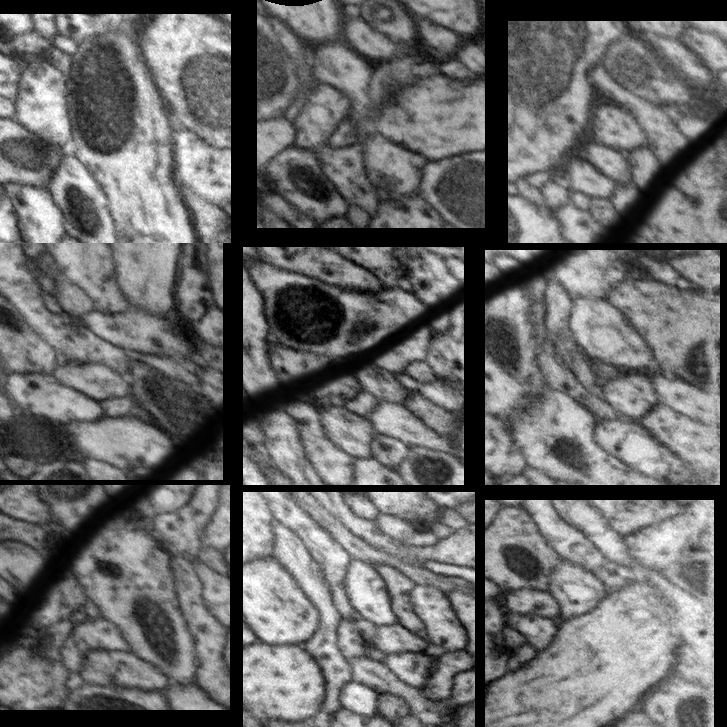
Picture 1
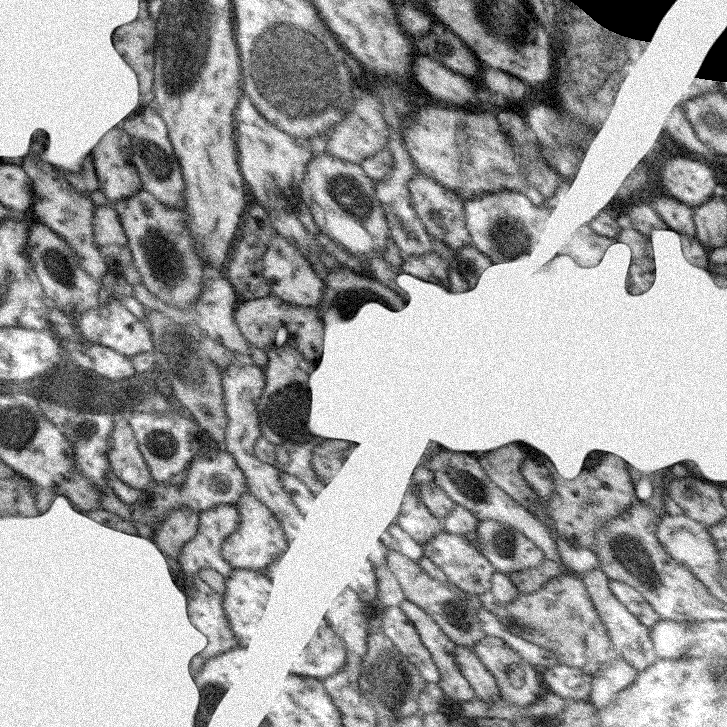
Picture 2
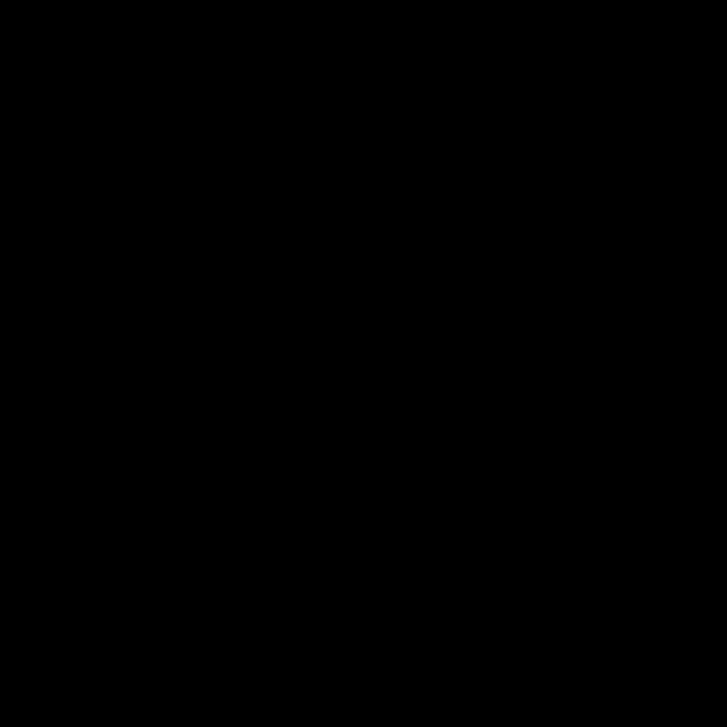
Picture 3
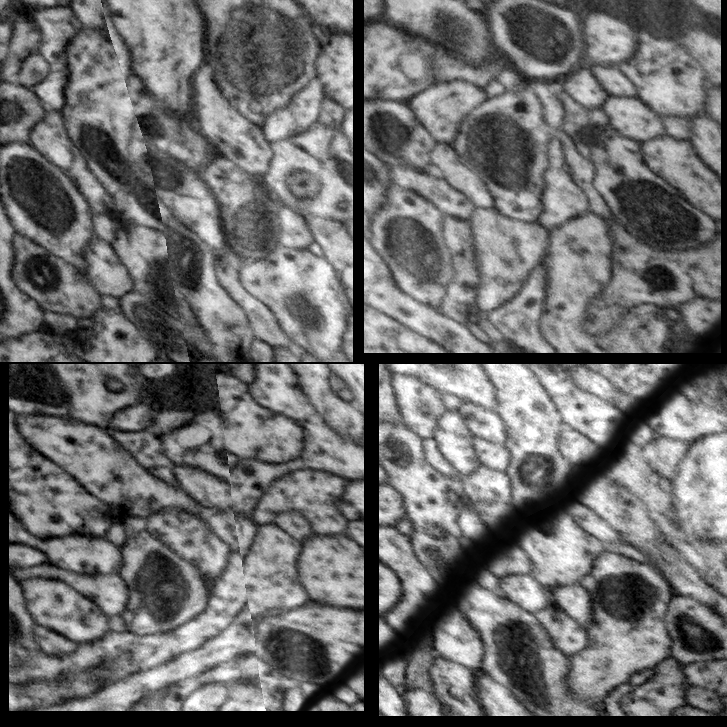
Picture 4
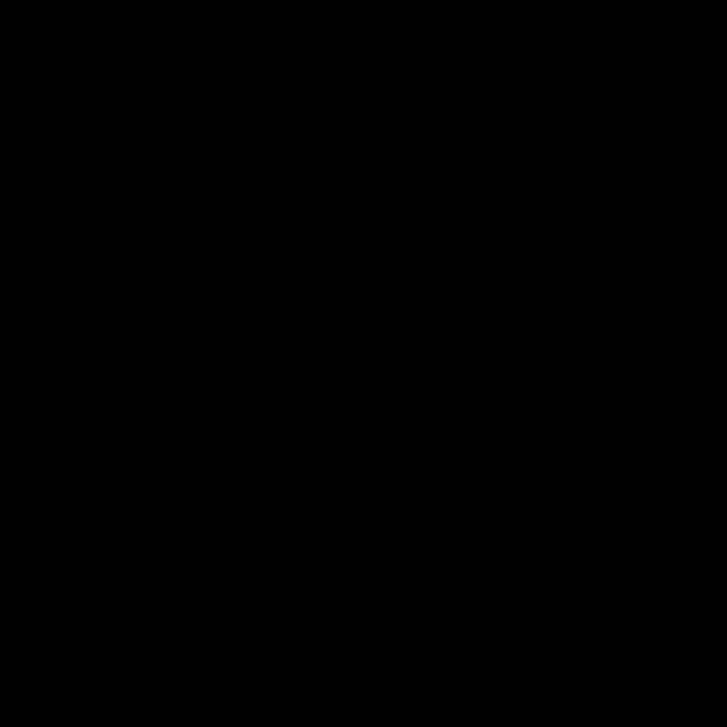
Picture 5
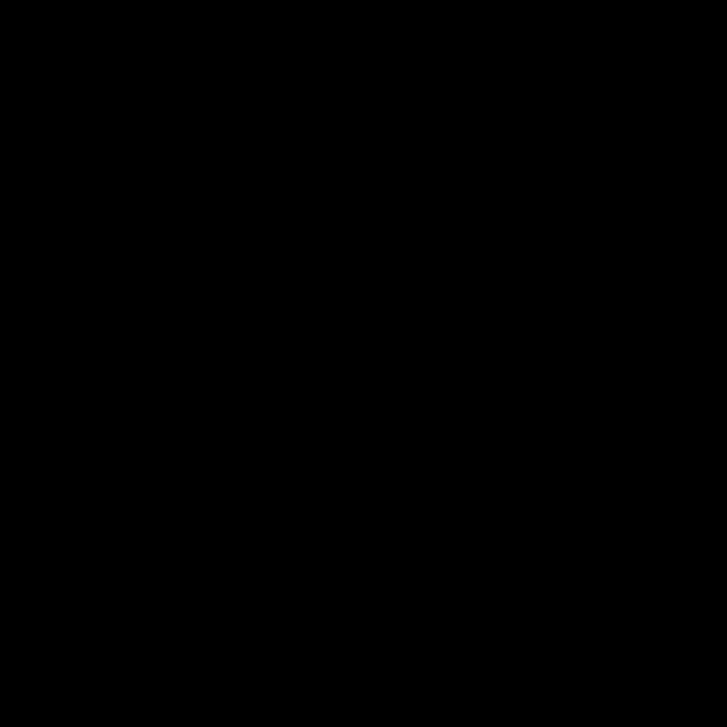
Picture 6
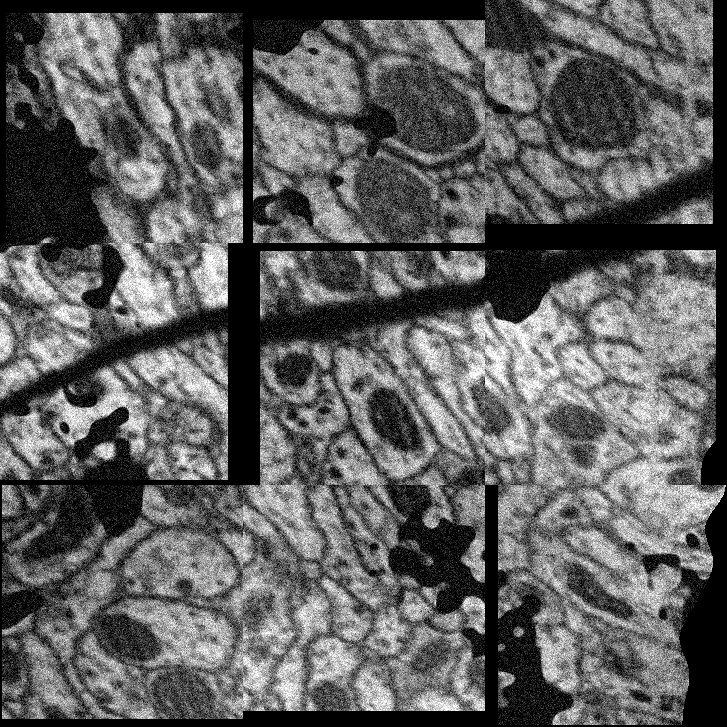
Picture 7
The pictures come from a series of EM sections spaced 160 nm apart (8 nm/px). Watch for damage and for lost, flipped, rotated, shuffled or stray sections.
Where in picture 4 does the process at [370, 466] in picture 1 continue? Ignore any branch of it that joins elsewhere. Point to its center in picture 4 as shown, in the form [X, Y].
[486, 485]

